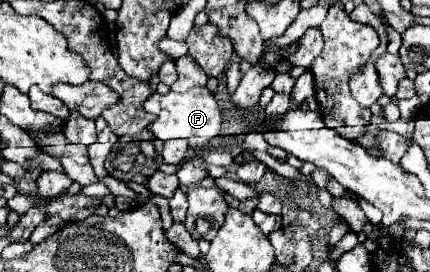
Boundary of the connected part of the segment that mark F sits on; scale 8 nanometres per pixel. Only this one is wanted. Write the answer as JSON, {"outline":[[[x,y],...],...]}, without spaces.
{"outline":[[[192,88],[184,94],[168,92],[168,94],[158,94],[154,92],[146,102],[144,102],[146,112],[156,112],[156,118],[150,122],[150,132],[158,140],[170,140],[170,138],[184,138],[192,148],[206,148],[208,142],[220,134],[220,124],[222,124],[222,112],[210,94],[208,88]]]}

